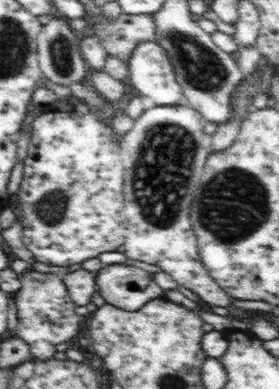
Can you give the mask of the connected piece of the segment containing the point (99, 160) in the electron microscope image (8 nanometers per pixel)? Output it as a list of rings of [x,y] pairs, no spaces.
[[[70,96],[67,100],[56,99],[48,106],[42,107],[40,112],[37,112],[27,121],[27,125],[32,132],[30,142],[27,146],[27,156],[23,160],[24,171],[22,182],[17,191],[17,196],[21,202],[21,224],[23,226],[22,240],[26,244],[26,248],[36,256],[38,262],[44,262],[50,266],[72,266],[72,264],[82,263],[88,258],[96,258],[102,252],[114,252],[118,246],[124,244],[124,226],[126,219],[122,213],[124,208],[123,194],[123,163],[118,145],[111,139],[110,124],[103,122],[98,114],[94,113],[86,102],[77,96]]]

